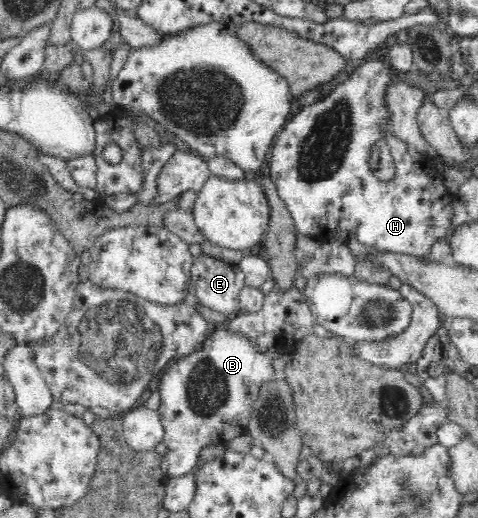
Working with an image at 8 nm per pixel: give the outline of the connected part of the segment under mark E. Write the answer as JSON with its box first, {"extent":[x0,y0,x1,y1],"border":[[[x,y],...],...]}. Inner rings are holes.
{"extent":[190,254,246,316],"border":[[[202,254],[194,258],[190,278],[201,306],[230,316],[240,312],[240,294],[246,285],[239,266]]]}

